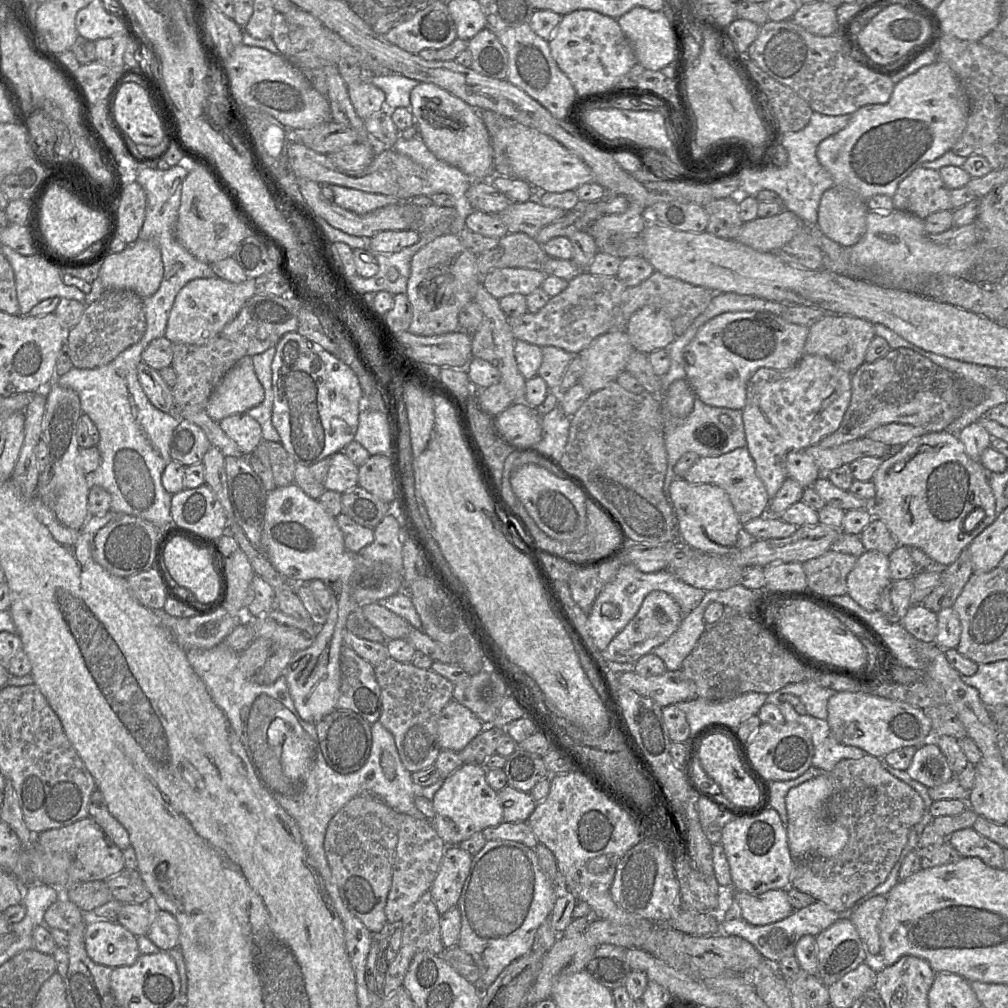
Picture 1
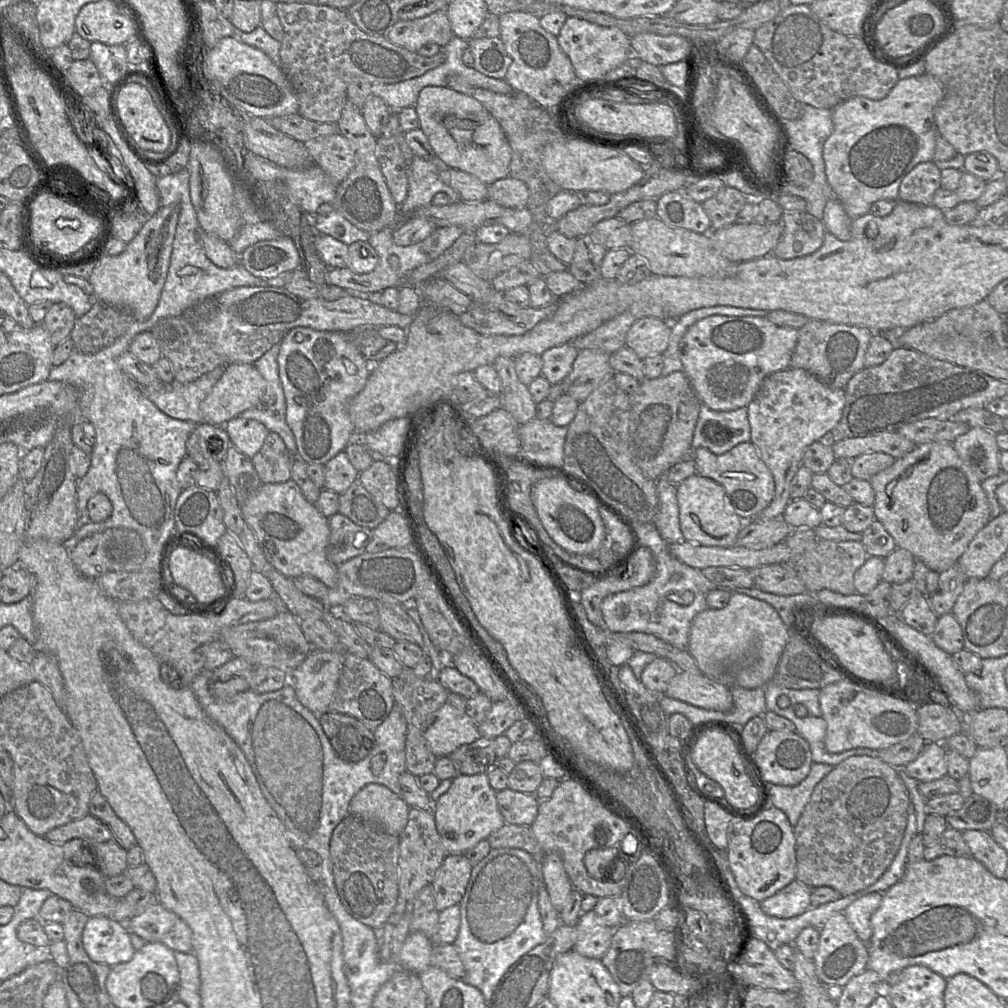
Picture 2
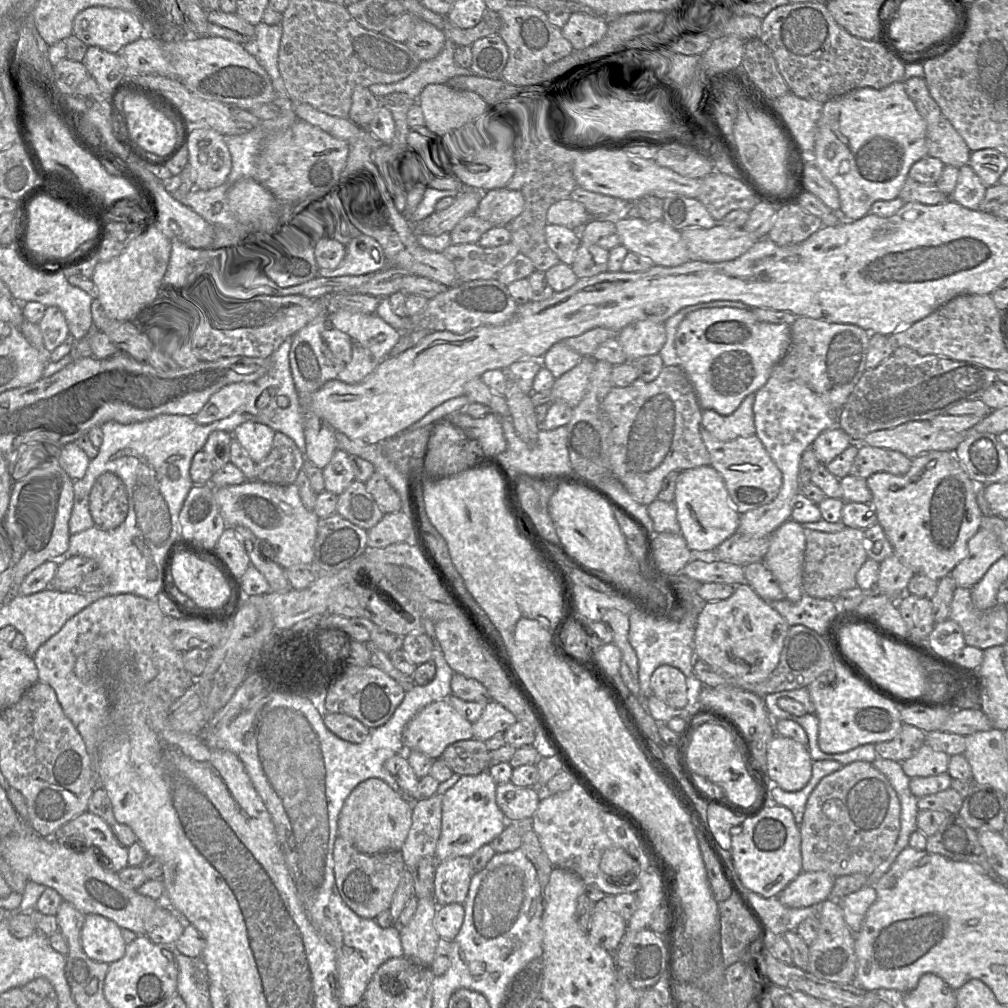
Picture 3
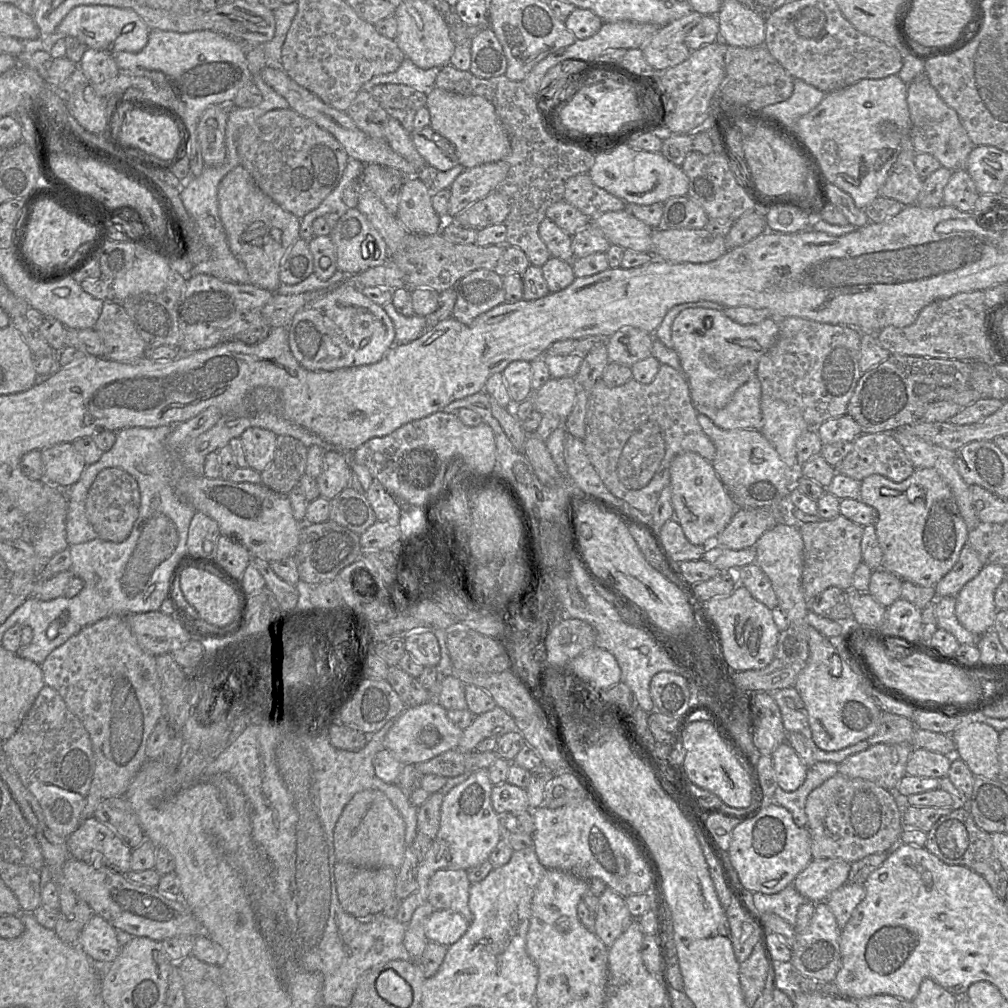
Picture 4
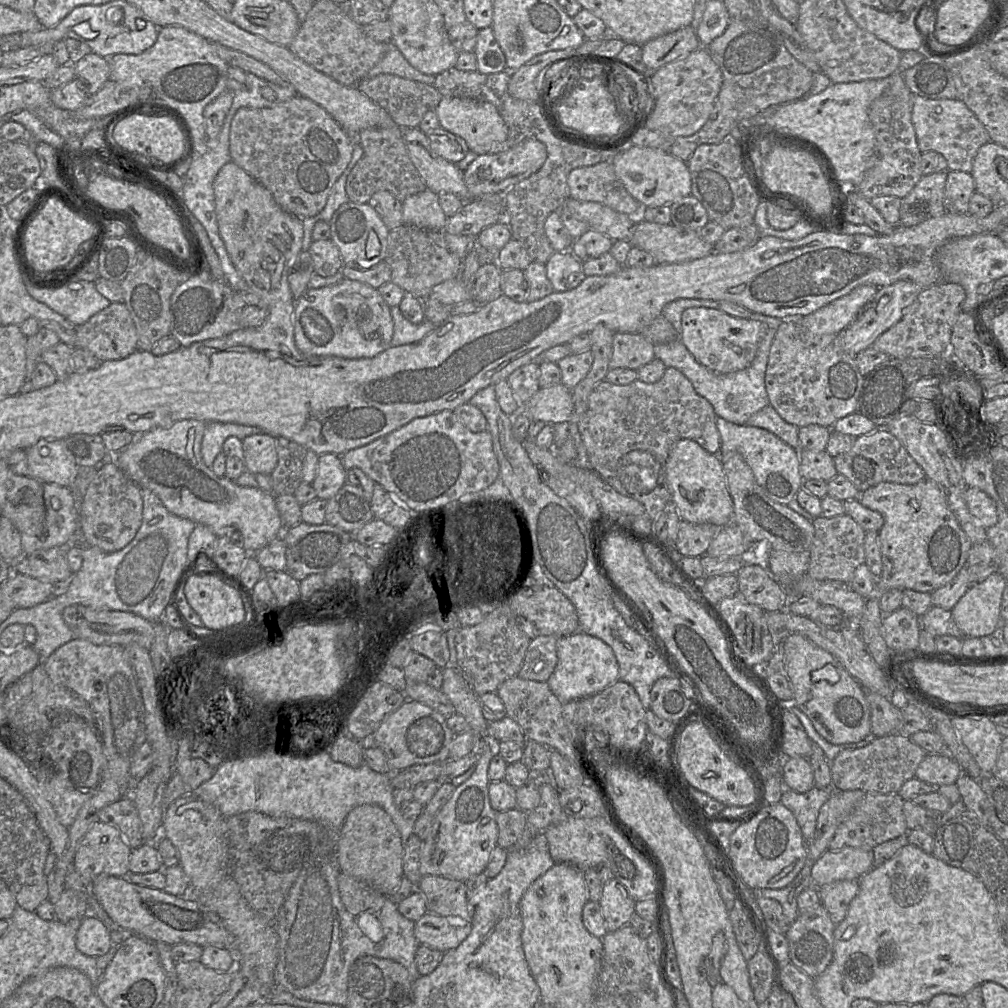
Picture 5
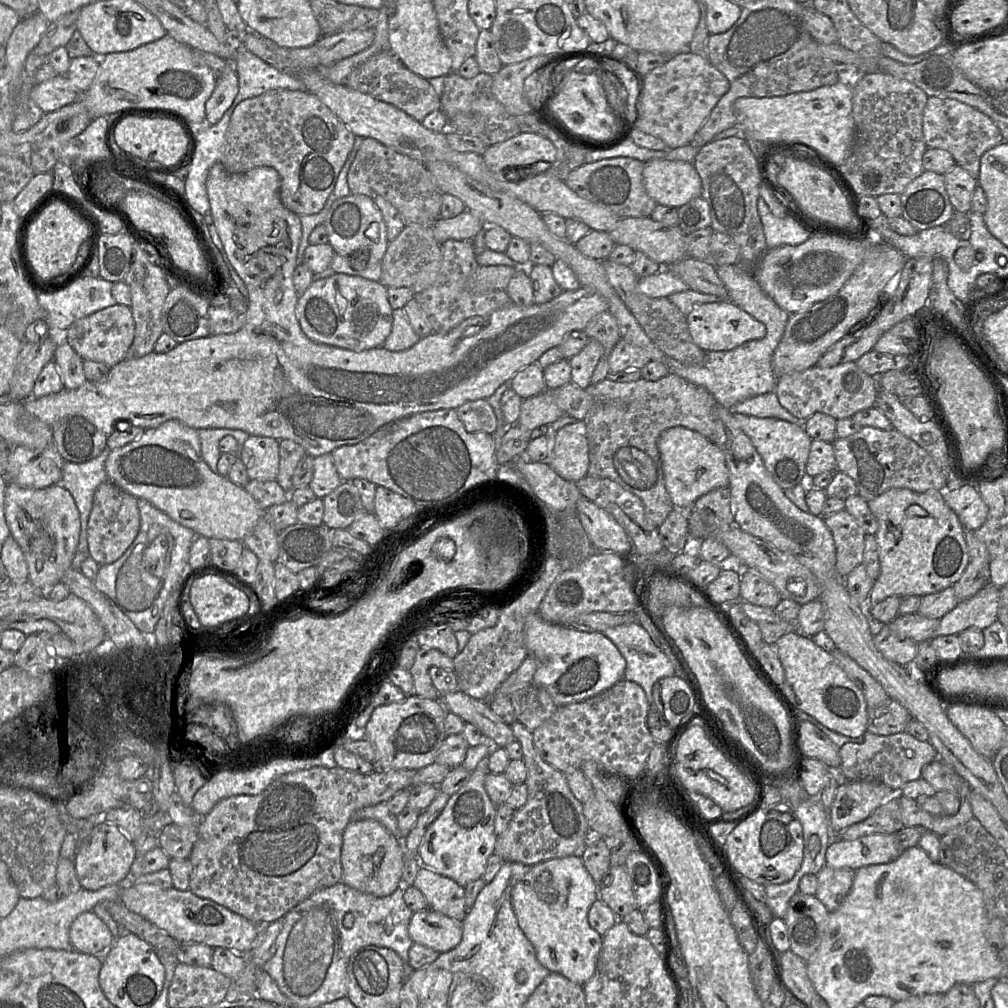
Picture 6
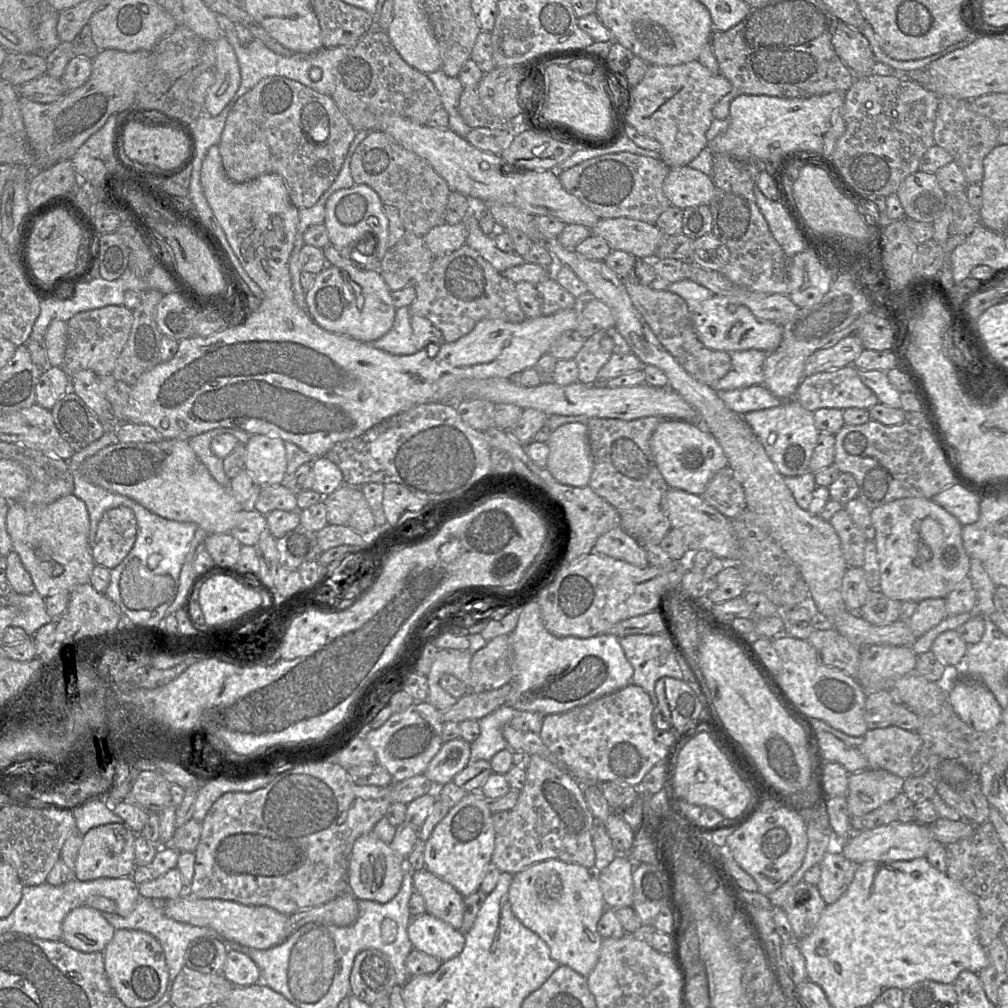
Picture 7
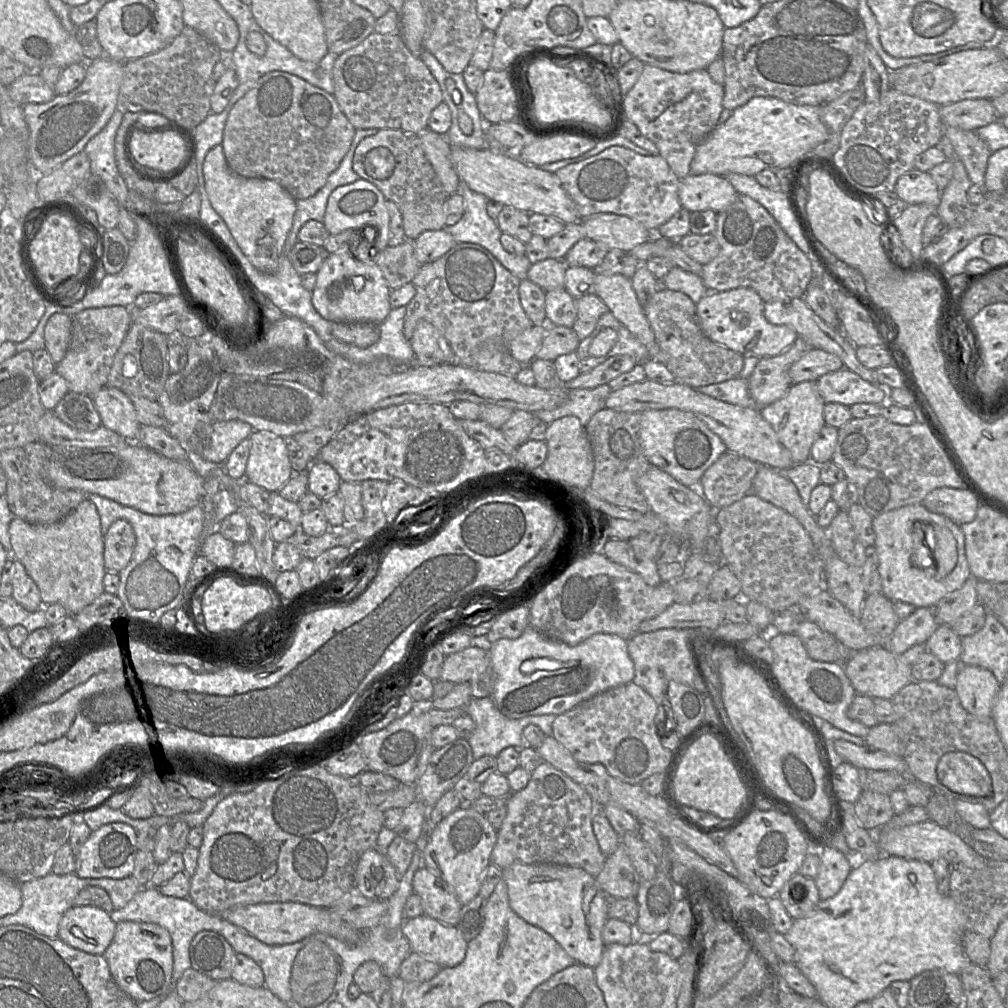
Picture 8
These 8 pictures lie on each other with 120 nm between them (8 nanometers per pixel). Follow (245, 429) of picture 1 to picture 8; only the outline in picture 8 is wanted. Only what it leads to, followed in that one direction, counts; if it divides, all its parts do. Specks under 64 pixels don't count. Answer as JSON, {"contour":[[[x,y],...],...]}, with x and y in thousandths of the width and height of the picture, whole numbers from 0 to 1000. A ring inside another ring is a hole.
{"contour":[[[267,428],[248,431],[243,475],[266,488],[276,488],[291,472],[282,435]]]}

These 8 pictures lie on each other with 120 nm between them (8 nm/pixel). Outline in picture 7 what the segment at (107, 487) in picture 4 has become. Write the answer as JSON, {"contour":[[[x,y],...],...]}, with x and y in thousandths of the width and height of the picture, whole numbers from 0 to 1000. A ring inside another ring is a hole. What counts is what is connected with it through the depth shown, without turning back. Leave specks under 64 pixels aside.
{"contour":[[[118,502],[106,506],[97,519],[91,552],[95,561],[107,564],[117,562],[130,547],[136,531],[133,508]]]}

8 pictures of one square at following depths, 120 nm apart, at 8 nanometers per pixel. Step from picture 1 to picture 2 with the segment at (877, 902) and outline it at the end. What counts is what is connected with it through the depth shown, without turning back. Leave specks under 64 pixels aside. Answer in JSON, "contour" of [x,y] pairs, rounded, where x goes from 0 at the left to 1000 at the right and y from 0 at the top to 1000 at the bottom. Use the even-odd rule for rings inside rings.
{"contour":[[[865,885],[844,896],[836,905],[853,933],[858,936],[864,933],[866,927],[864,910],[873,900],[876,890],[875,885]]]}

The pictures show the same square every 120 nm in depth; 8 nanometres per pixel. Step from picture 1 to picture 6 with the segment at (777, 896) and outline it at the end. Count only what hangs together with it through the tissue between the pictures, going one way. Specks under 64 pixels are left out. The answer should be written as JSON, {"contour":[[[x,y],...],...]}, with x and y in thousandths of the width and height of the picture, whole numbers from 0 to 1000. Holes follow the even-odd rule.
{"contour":[[[867,826],[847,833],[830,831],[818,846],[818,858],[850,863],[859,858],[877,857],[893,846],[890,826]]]}

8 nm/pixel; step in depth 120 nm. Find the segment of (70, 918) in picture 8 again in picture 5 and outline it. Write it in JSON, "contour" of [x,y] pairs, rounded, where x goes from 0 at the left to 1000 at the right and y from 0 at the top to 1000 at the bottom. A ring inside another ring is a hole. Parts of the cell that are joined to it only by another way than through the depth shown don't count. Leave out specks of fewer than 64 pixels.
{"contour":[[[91,907],[81,911],[74,933],[81,945],[92,949],[105,946],[111,938],[108,920]]]}

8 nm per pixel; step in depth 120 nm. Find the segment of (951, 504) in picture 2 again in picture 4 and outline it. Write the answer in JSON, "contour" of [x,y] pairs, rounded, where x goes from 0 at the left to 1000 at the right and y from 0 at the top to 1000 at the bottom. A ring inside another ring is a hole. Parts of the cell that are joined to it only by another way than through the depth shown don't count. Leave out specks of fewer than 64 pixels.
{"contour":[[[909,465],[893,479],[863,471],[853,478],[852,495],[870,507],[868,524],[876,548],[875,564],[896,576],[927,582],[951,556],[961,525],[942,484],[928,465]]]}

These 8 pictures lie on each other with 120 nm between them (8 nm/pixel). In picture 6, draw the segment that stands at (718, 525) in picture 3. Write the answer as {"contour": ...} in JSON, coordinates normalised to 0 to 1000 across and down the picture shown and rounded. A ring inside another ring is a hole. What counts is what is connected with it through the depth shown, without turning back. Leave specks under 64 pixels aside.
{"contour":[[[677,423],[666,424],[655,431],[652,443],[656,453],[660,483],[669,504],[683,506],[692,494],[702,488],[715,483],[723,483],[723,467],[717,448],[696,431]]]}

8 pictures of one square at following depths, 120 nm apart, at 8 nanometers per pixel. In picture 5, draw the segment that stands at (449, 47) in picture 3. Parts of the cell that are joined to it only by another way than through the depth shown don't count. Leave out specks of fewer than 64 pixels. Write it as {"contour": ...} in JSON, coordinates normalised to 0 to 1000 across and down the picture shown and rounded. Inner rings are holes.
{"contour":[[[388,40],[382,43],[384,43],[384,50],[381,56],[364,72],[362,77],[368,78],[376,73],[389,73],[422,83],[429,84],[431,82],[432,75],[421,73],[408,65]]]}

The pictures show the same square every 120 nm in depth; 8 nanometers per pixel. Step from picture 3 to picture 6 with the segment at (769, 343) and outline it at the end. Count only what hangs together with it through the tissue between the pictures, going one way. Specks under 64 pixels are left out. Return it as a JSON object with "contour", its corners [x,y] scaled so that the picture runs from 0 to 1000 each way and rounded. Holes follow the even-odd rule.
{"contour":[[[713,298],[689,304],[682,313],[682,322],[688,340],[699,349],[726,347],[741,338],[756,336],[760,331],[757,320],[724,298]]]}

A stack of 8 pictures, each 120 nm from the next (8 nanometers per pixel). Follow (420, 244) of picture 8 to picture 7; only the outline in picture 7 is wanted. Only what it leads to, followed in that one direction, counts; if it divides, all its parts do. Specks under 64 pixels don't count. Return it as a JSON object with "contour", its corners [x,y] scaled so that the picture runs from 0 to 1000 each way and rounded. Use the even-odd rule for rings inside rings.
{"contour":[[[459,220],[440,221],[430,225],[420,238],[431,255],[448,250],[462,242],[463,228]]]}

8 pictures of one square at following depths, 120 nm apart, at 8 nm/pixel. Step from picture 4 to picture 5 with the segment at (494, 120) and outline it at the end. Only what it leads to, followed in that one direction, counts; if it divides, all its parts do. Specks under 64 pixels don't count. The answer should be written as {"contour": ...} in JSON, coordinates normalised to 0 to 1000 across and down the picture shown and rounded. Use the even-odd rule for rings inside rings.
{"contour":[[[438,96],[432,108],[437,126],[457,136],[465,150],[478,154],[485,152],[488,146],[500,141],[504,127],[490,103],[465,97]]]}

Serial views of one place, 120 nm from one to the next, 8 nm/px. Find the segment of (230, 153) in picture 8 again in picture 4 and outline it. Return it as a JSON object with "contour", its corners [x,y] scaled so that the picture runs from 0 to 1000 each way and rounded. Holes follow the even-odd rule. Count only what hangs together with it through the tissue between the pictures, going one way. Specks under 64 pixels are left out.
{"contour":[[[288,106],[268,109],[242,126],[235,138],[235,152],[255,185],[296,216],[314,206],[330,189],[347,158],[328,132]]]}

